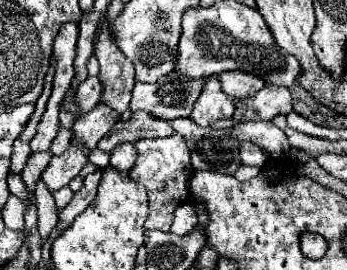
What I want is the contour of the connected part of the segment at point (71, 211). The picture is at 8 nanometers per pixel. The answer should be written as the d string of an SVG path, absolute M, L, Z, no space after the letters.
M97 169L95 173L91 173L91 175L85 177L83 189L77 191L77 193L73 195L71 203L59 213L59 225L69 227L69 225L73 223L73 219L75 219L77 215L81 215L81 213L89 207L89 203L97 197L97 187L99 187L99 181L101 181L101 173L103 173L103 171Z

